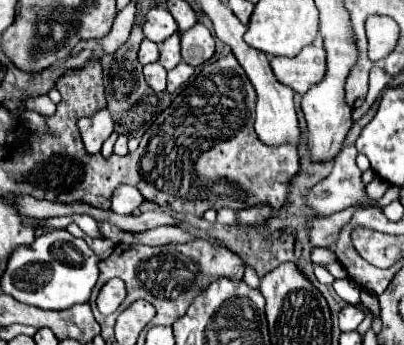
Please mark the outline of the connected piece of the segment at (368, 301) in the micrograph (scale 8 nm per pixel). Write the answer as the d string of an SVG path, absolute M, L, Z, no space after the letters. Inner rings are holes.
M361 291L360 299L361 299L361 303L365 307L367 307L369 310L374 312L375 315L380 316L380 307L378 303L378 298L375 294L372 294L372 292L368 292L368 291Z

